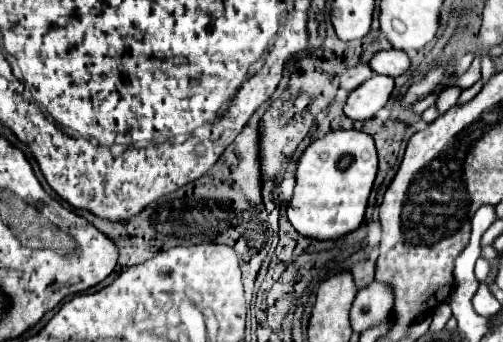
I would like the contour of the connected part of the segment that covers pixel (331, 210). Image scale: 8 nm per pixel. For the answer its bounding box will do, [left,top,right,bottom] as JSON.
[288,131,378,239]

